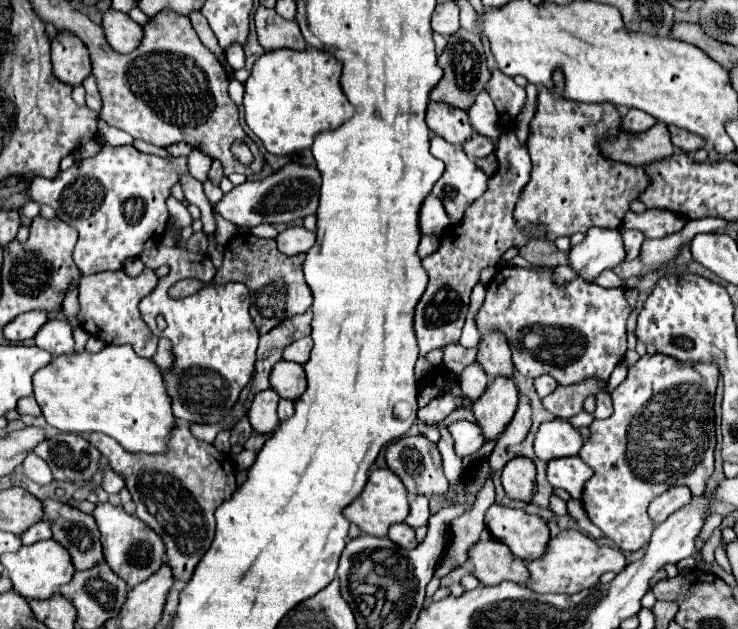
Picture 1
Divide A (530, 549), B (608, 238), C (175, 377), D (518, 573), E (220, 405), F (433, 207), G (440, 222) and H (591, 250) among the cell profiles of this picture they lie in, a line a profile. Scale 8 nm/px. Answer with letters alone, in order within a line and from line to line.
A
B H
C E
D
F G

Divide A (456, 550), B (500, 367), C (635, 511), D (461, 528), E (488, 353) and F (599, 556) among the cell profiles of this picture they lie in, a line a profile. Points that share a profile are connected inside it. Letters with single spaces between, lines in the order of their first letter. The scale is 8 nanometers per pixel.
A D
B E
C
F

